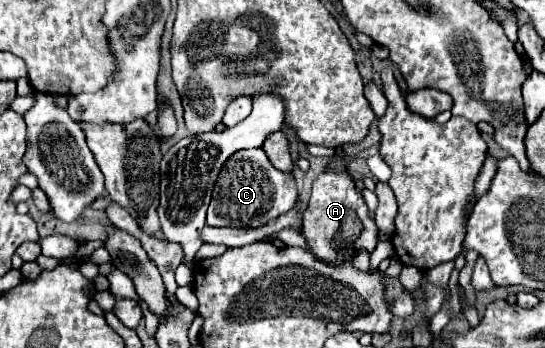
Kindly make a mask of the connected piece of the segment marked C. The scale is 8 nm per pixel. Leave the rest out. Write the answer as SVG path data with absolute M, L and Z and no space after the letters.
M251 148L243 152L235 152L231 156L215 182L213 198L207 210L207 224L209 226L243 226L243 228L257 228L267 224L269 220L277 218L279 214L287 212L295 204L295 180L289 172L277 170L263 148Z

